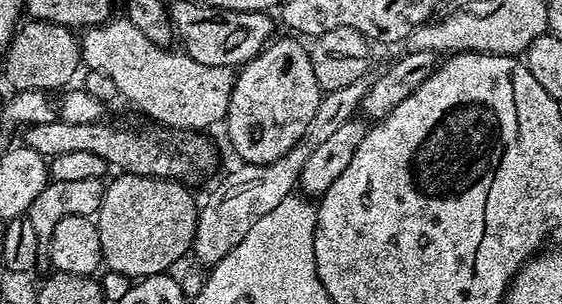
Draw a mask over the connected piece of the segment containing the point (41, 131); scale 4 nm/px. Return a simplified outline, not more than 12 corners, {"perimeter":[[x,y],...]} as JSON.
{"perimeter":[[107,120],[27,126],[49,160],[96,152],[123,174],[195,184],[218,166],[202,132]]}

